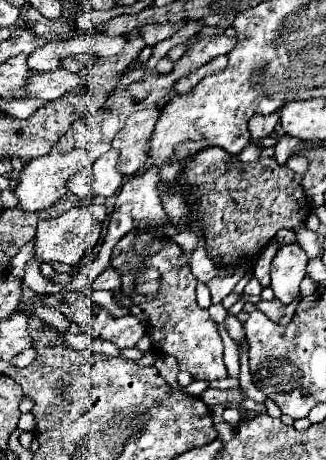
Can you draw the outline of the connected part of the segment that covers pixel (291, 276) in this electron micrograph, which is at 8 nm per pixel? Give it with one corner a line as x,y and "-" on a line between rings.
283,245
271,263
271,287
281,303
291,303
299,295
299,283
305,277
307,255
297,245

